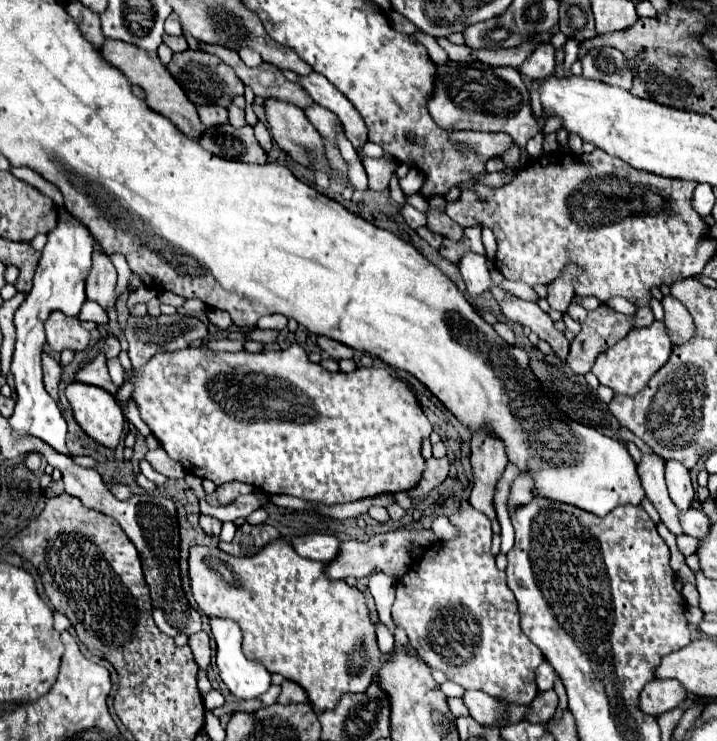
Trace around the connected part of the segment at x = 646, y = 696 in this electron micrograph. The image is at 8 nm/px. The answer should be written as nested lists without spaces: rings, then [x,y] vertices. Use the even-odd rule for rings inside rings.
[[[651,680],[645,684],[639,696],[639,708],[641,712],[649,716],[661,716],[663,712],[669,712],[677,708],[687,698],[685,688],[677,684],[677,680]]]

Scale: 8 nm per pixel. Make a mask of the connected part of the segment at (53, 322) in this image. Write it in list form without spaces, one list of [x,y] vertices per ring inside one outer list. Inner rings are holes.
[[[51,312],[45,322],[47,344],[55,352],[73,350],[81,352],[89,346],[89,332],[79,324],[79,318],[63,316],[61,312]]]

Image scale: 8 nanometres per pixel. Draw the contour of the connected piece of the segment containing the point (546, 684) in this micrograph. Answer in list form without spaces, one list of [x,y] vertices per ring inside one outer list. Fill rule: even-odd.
[[[543,662],[541,666],[537,666],[537,672],[535,672],[535,684],[537,688],[543,692],[543,690],[551,690],[553,688],[553,680],[555,680],[555,672],[551,668],[549,662]]]

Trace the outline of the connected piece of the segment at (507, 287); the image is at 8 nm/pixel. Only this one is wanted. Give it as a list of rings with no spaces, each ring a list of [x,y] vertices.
[[[503,280],[499,286],[501,286],[505,292],[511,292],[511,294],[515,294],[515,296],[519,296],[519,298],[525,298],[525,300],[537,302],[537,298],[539,298],[539,296],[533,292],[533,288],[525,286],[525,284],[517,284],[517,282],[511,282],[511,280]]]

